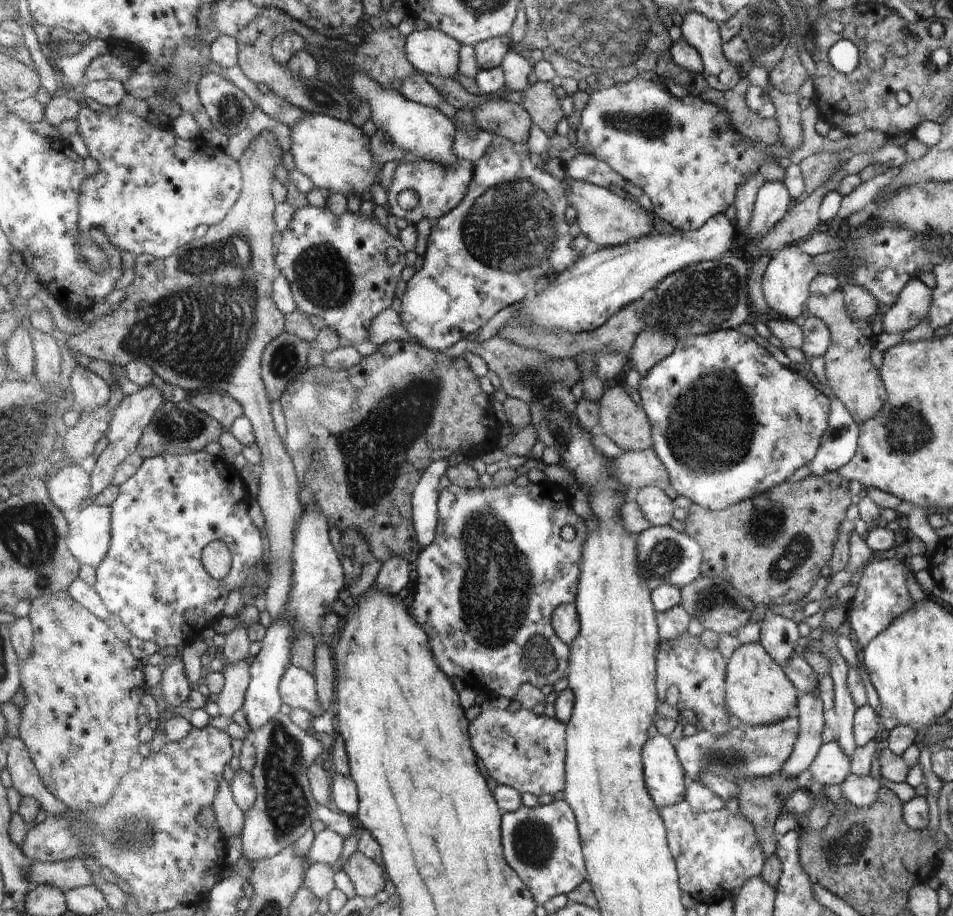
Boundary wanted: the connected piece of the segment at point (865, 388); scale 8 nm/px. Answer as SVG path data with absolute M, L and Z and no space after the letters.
M839 287L830 294L812 294L808 299L808 314L820 318L831 329L830 346L824 354L824 366L827 384L834 396L846 407L856 424L864 424L880 414L886 404L887 392L879 369L870 361L872 348L878 343L878 337L872 331L867 318L852 319L844 302L844 291Z

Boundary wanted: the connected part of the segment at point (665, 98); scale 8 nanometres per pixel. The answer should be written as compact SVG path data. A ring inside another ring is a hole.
M640 76L626 83L616 83L600 91L589 91L589 101L581 113L582 130L588 136L584 151L569 148L559 154L563 165L578 153L606 162L624 180L640 186L653 204L653 212L674 228L686 232L703 226L712 216L724 213L735 203L736 195L748 180L759 177L758 168L766 160L776 160L784 170L791 166L789 158L772 156L771 148L748 140L735 128L732 116L718 104L702 100L691 92L684 98L670 94L664 80Z

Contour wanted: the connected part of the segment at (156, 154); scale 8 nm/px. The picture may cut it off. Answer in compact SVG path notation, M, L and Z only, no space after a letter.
M84 105L78 116L78 124L79 134L89 148L90 156L99 164L98 173L87 176L83 184L79 200L79 224L84 234L83 254L88 256L92 268L100 272L110 268L110 256L102 246L90 240L92 230L104 230L111 237L112 244L136 257L151 254L167 259L197 238L196 230L200 224L211 227L224 222L243 195L244 174L240 161L226 153L224 148L216 148L204 136L182 139L172 128L155 126L135 112L126 112L121 108L97 112Z

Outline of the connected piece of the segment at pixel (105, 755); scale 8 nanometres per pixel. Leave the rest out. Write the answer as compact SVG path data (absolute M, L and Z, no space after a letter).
M60 591L58 594L40 596L32 602L30 617L35 630L35 648L34 654L28 660L22 662L21 675L27 705L23 709L23 721L21 724L21 737L30 747L32 758L36 762L39 773L41 774L46 786L52 794L62 799L72 810L90 810L90 808L104 806L116 796L116 790L123 783L124 776L130 770L130 760L132 756L140 750L140 730L144 726L140 724L140 708L142 708L142 694L146 694L146 676L142 670L143 661L134 656L132 648L128 641L121 640L108 626L105 620L96 616L91 609L86 608L80 601L72 596L70 591Z

